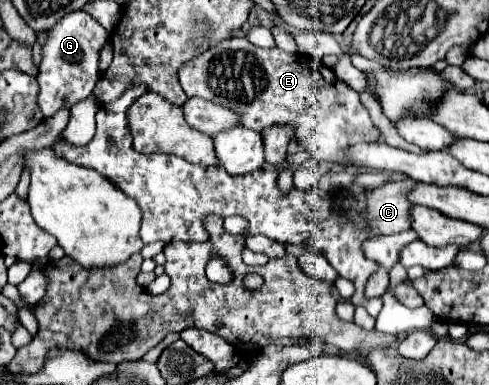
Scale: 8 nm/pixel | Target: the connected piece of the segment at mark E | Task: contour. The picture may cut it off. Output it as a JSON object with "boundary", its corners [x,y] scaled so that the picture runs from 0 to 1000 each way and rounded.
{"boundary":[[[466,101],[380,164],[364,200],[384,252],[413,252],[487,288],[495,325],[507,335],[536,340],[569,319],[601,325],[601,356],[618,366],[622,387],[634,387],[650,418],[703,408],[716,387],[712,356],[720,340],[757,356],[748,371],[773,366],[773,335],[761,325],[732,242],[695,210],[667,169],[650,164],[650,179],[642,179],[626,143],[585,138],[569,122],[532,127],[507,101]]]}

